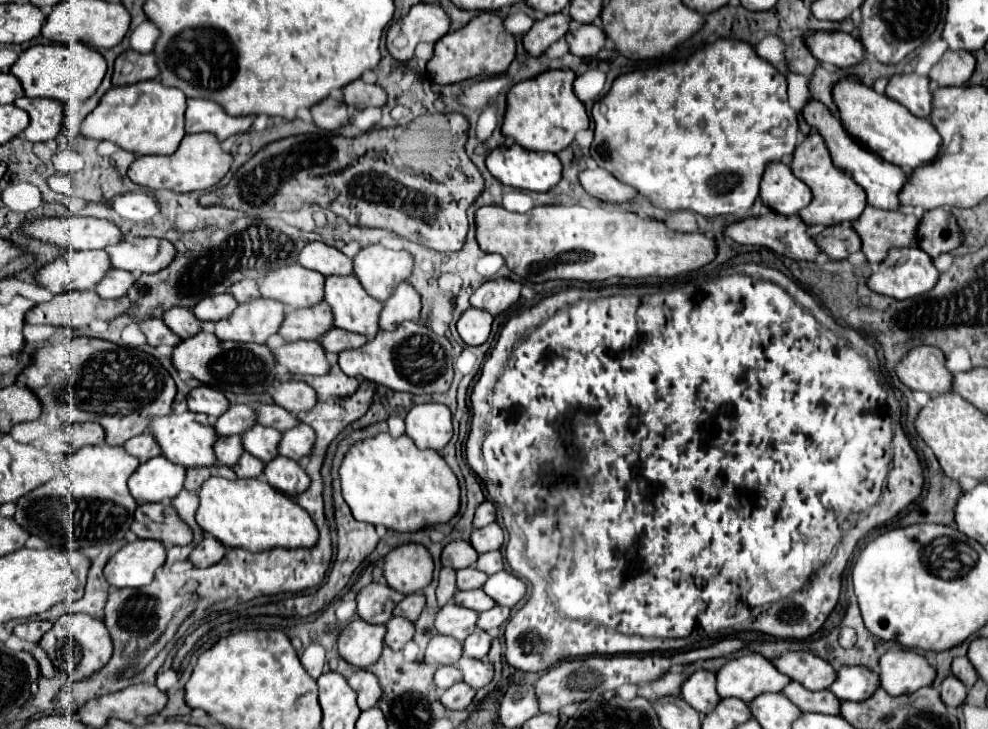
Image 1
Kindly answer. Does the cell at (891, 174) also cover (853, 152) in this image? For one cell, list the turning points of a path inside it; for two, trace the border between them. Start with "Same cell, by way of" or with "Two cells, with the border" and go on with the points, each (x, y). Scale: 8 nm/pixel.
Same cell, by way of (872, 169)

